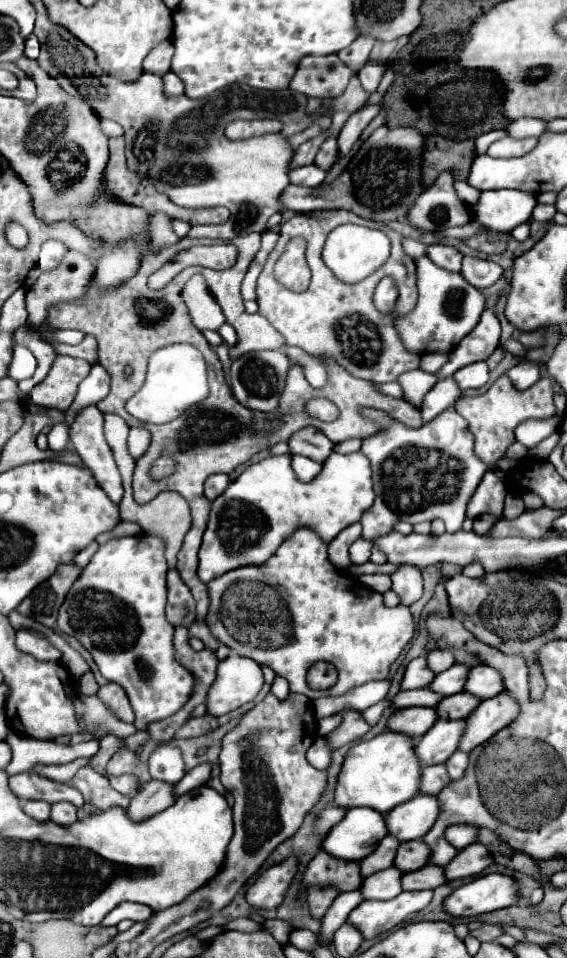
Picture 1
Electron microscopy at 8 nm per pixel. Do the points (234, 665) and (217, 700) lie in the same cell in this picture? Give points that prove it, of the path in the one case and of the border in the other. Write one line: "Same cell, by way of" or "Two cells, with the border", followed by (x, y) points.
Same cell, by way of (227, 683)

